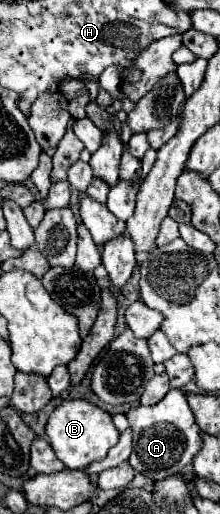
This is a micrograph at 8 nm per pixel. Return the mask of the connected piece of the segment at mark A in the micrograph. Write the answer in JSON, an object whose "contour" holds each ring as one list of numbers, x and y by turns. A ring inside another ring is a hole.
{"contour":[[171,388,167,396,153,406,131,408,127,418,133,428,133,452,129,456,129,464,135,472,151,480,179,474,201,450,201,428,193,418,183,388]]}

